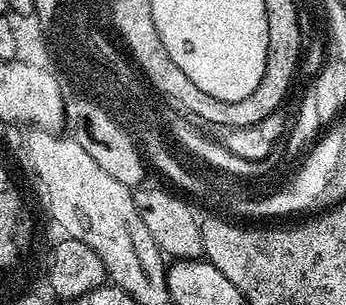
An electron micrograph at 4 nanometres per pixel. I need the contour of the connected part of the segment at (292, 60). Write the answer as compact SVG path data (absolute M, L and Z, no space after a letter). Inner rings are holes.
M299 48L280 49L277 53L275 50L275 53L266 61L266 71L258 87L254 87L254 95L246 95L246 99L240 99L238 103L226 103L222 99L214 99L214 95L206 95L206 91L201 91L183 71L178 73L176 81L172 81L170 85L166 83L165 88L169 92L169 97L191 111L197 122L205 121L208 125L221 125L224 129L232 129L228 131L254 129L267 117L273 116L277 112L275 109L287 99L288 92L292 89L292 80L298 77L301 60L302 53Z

